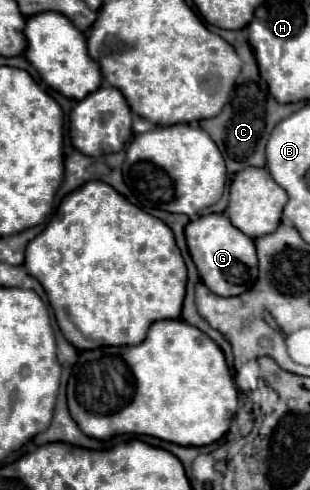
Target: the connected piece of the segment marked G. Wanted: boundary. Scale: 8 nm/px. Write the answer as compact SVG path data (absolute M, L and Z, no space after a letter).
M210 213L190 221L184 229L186 245L190 249L192 261L204 281L204 285L222 297L232 297L248 291L258 277L258 259L254 241L236 229L224 213Z

